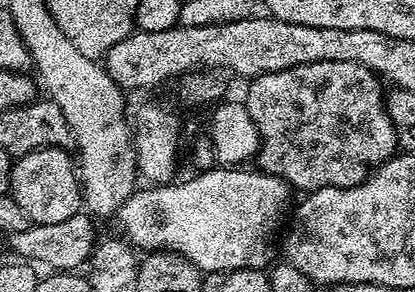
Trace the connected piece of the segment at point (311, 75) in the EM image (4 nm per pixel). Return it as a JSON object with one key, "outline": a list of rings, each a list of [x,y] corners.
{"outline":[[[301,63],[276,73],[262,73],[260,77],[250,78],[248,85],[251,86],[247,89],[245,104],[259,132],[258,168],[281,178],[296,190],[361,184],[399,149],[395,128],[387,114],[384,82],[379,74],[361,63]]]}

